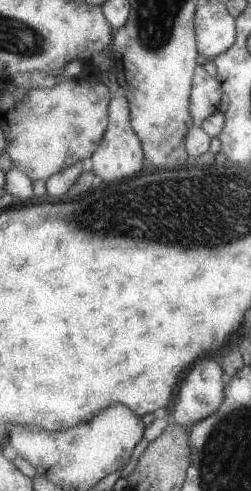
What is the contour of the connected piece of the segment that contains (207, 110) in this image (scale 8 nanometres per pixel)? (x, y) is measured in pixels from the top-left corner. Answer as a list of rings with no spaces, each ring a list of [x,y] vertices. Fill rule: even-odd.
[[[197,65],[189,89],[189,117],[193,124],[218,112],[222,90],[219,79],[211,77],[202,66]]]

